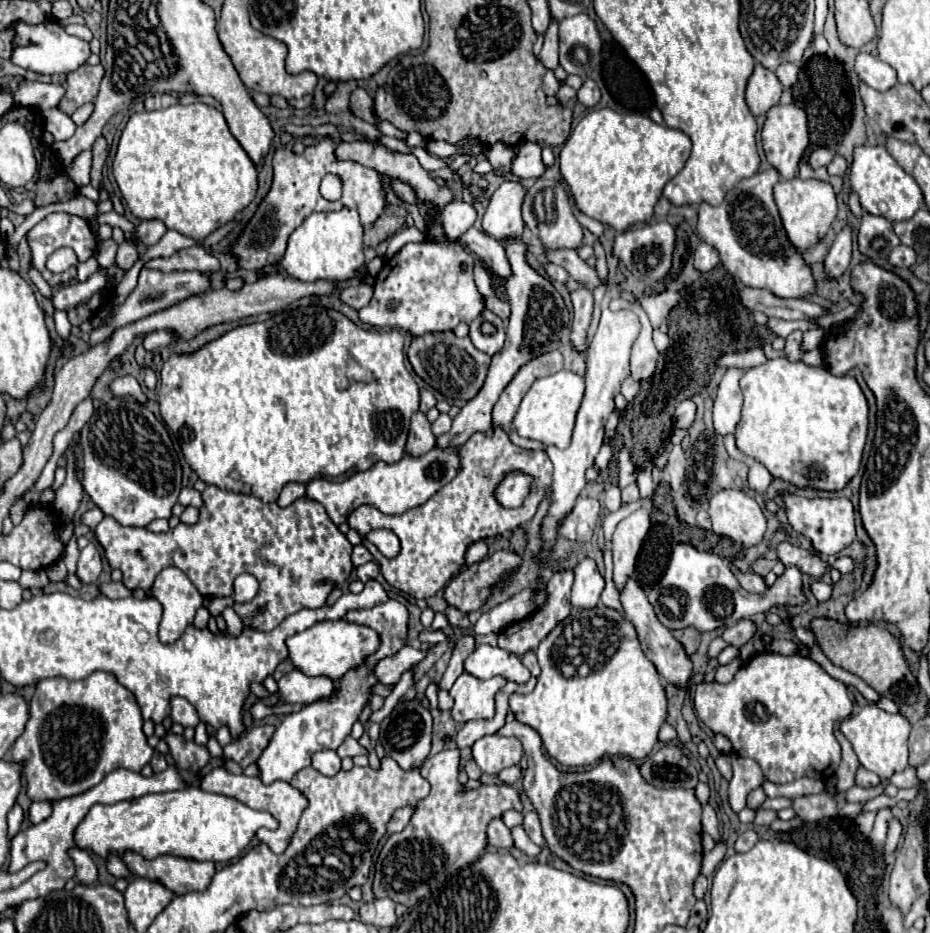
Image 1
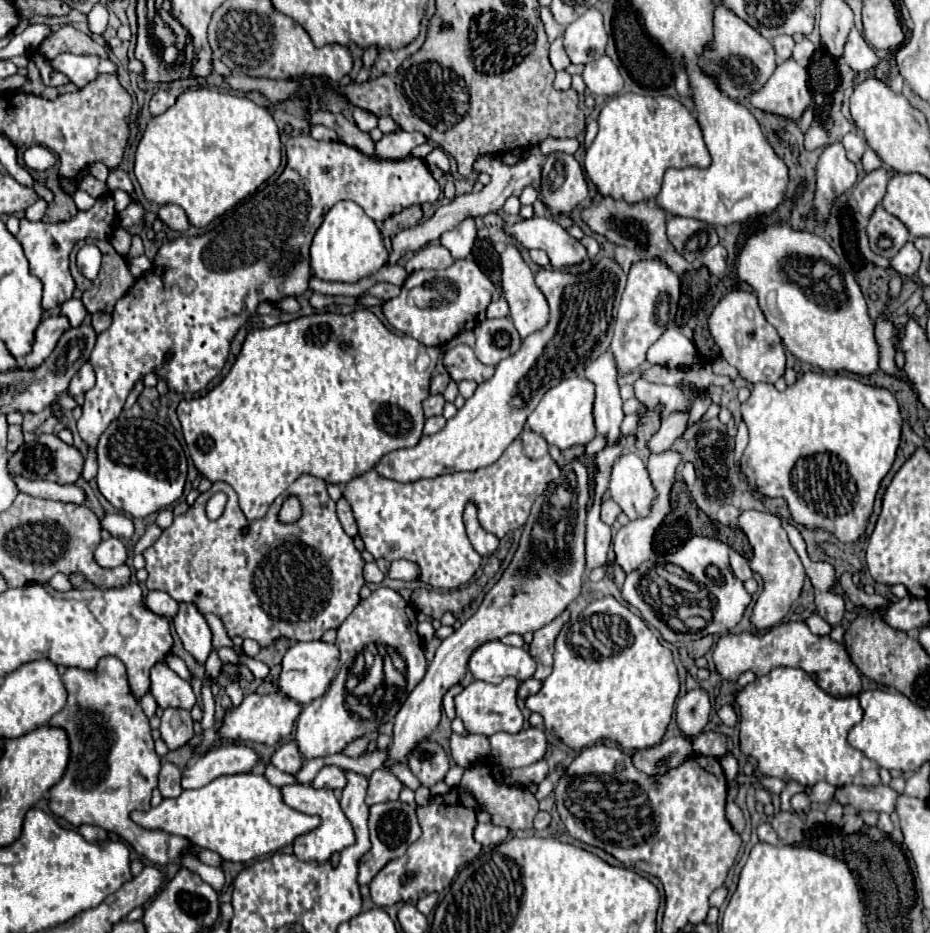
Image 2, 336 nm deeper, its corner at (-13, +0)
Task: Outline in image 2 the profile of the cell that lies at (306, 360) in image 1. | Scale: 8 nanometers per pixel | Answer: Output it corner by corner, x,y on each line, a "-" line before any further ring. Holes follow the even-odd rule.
356,310
348,316
330,314
330,312
302,316
302,318
296,318
286,324
248,332
248,336
242,344
242,350
234,362
234,366
230,368
230,372
224,376
224,380
204,396
182,400
178,404
176,412
182,422
184,440
188,444
190,456
192,456
198,472
202,476
206,476
210,482
222,480
222,482
230,484
240,498
240,508
246,514
246,518
256,520
256,518
262,518
266,514
266,510
270,508
270,504
302,474
312,474
312,476
324,480
326,484
346,484
346,482
366,474
368,470
372,470
372,466
384,454
398,450
398,448
410,448
410,446
418,444
418,440
422,438
422,428
424,428
422,400
430,394
428,392
430,376
436,368
438,356
440,356
438,346
424,346
424,344
418,344
410,336
398,336
398,334
390,332
370,310

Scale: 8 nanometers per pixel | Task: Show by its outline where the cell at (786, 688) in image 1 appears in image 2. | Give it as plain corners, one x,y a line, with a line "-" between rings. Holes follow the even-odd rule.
780,666
738,690
734,698
740,708
740,750
756,758
764,776
794,780
802,786
820,780
832,786
874,786
880,782
878,764
846,740
848,730
862,720
856,696
834,698
800,668

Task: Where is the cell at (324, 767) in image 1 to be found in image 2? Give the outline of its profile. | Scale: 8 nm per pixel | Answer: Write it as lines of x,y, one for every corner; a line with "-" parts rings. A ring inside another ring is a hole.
324,766
318,776
312,782
314,788
330,788
330,790
342,790
346,786
346,774
338,766

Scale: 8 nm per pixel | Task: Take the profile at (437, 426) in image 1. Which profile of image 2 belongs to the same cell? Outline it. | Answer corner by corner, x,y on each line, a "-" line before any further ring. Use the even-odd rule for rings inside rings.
444,416
428,418
428,420
426,420
426,426
424,426
424,434
434,434
434,432
442,430
444,426
446,426
446,418
444,418

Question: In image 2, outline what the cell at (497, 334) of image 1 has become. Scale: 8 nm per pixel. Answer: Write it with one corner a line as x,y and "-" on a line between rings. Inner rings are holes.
510,318
484,320
482,324
478,324
478,328
474,328
474,334
474,352
480,362
490,366
496,366
520,348
520,336

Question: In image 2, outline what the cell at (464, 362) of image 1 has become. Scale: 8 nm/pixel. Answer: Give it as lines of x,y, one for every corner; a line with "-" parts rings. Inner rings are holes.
458,344
456,348
448,350
444,354
444,368
448,370
450,378
454,382
462,382
462,380
474,380
476,384
482,384
486,380
490,380
490,376
494,376
494,366
486,366
482,364
474,350
466,344

